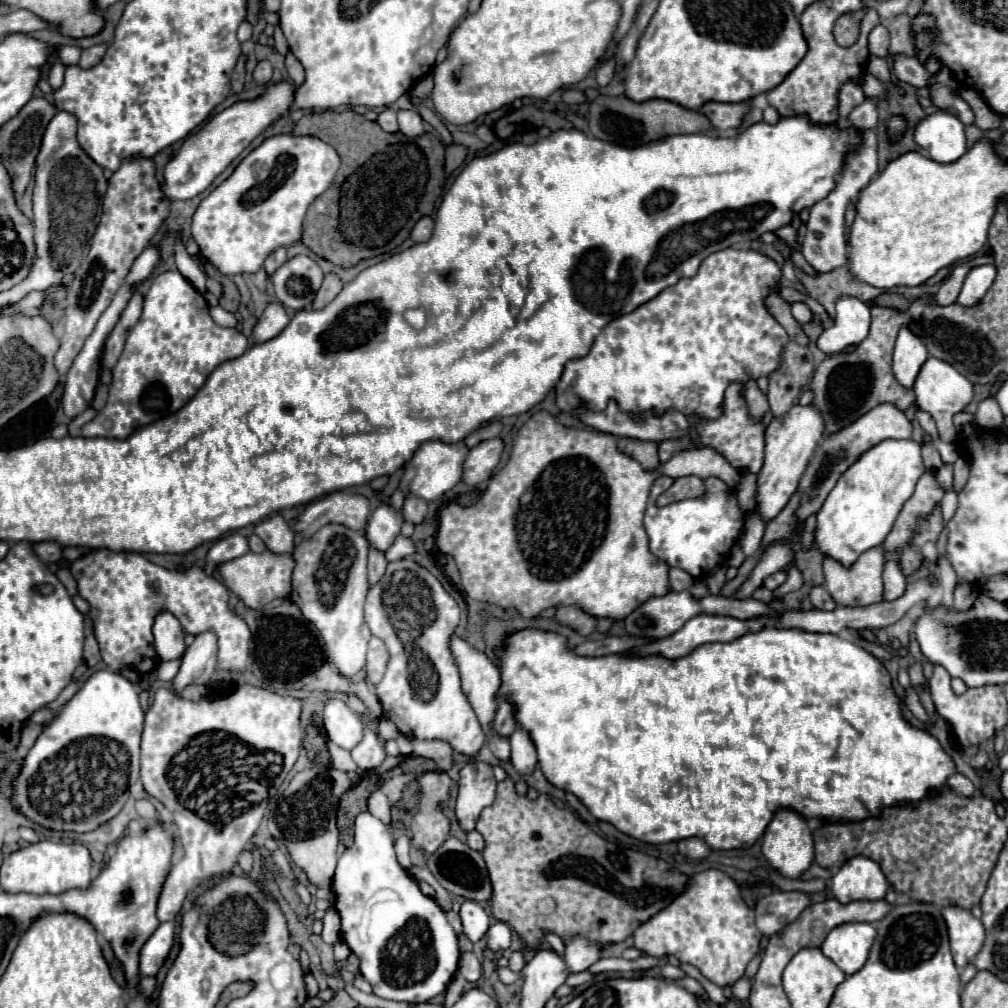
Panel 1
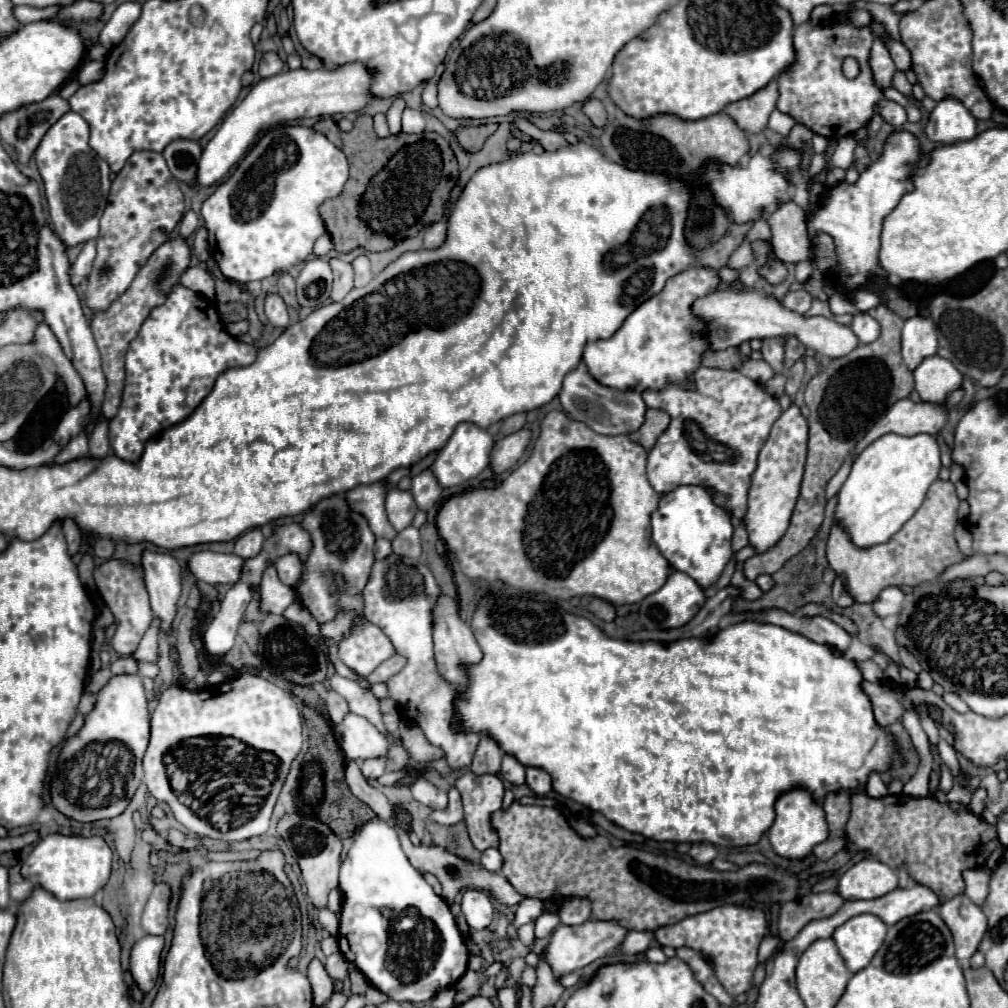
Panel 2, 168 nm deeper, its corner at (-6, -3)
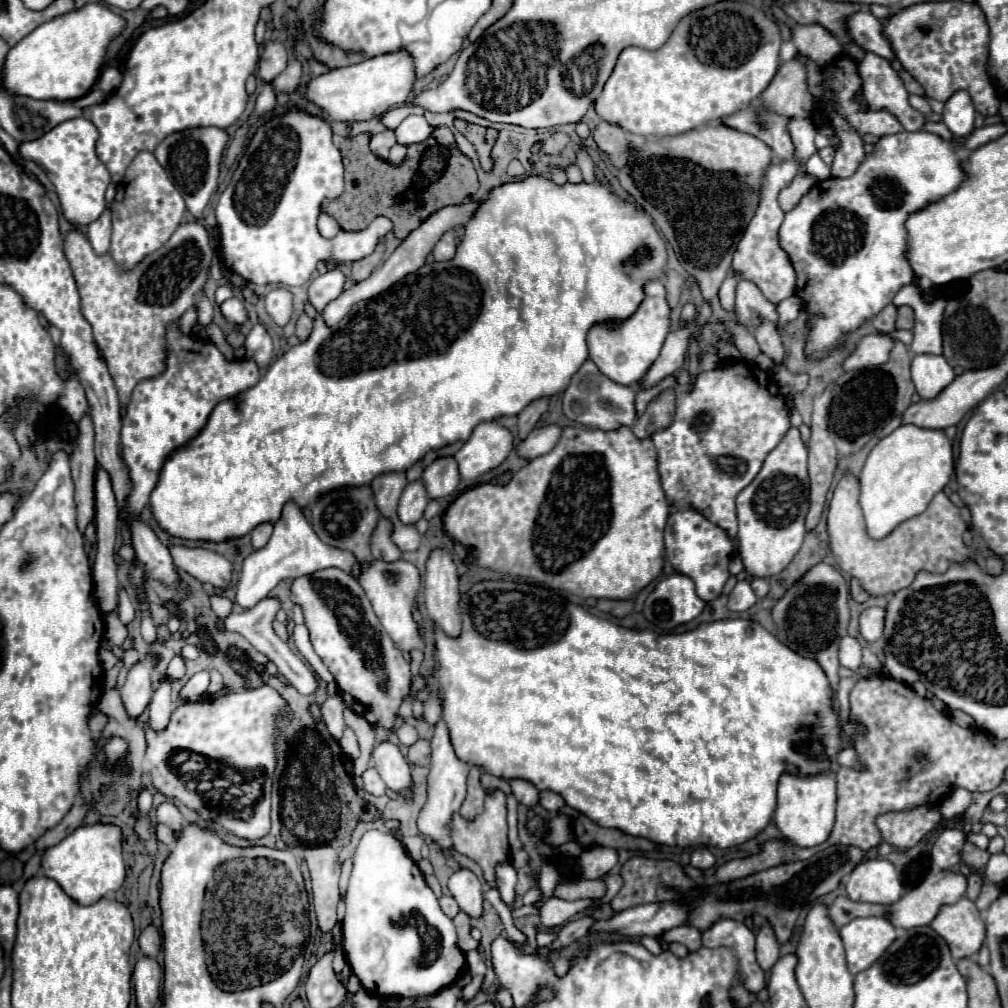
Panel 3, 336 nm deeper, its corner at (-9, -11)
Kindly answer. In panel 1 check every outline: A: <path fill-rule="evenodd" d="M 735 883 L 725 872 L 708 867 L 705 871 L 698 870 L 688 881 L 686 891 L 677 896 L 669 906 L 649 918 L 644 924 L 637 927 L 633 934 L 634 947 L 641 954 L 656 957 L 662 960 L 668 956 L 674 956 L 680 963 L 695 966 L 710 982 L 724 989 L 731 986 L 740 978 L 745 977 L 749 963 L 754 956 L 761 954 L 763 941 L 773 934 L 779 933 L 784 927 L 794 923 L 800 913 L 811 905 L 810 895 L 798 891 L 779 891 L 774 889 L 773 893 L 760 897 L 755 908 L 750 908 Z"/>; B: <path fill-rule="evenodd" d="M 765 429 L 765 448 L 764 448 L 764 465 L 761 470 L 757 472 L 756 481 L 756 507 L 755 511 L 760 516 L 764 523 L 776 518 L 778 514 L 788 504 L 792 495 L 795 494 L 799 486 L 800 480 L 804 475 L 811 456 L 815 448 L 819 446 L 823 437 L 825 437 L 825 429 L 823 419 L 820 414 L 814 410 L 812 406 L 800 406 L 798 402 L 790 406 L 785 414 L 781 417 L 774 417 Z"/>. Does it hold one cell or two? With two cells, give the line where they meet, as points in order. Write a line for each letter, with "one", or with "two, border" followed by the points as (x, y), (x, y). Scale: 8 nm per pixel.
A: two, border (754, 908), (754, 922), (764, 938)
B: one

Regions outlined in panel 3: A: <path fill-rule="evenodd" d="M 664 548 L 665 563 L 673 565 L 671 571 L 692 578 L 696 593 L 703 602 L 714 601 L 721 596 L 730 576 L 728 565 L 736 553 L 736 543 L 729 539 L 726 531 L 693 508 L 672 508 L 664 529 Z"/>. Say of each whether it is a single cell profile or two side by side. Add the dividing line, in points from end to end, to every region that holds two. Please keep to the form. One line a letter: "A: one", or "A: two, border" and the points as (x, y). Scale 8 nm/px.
A: one

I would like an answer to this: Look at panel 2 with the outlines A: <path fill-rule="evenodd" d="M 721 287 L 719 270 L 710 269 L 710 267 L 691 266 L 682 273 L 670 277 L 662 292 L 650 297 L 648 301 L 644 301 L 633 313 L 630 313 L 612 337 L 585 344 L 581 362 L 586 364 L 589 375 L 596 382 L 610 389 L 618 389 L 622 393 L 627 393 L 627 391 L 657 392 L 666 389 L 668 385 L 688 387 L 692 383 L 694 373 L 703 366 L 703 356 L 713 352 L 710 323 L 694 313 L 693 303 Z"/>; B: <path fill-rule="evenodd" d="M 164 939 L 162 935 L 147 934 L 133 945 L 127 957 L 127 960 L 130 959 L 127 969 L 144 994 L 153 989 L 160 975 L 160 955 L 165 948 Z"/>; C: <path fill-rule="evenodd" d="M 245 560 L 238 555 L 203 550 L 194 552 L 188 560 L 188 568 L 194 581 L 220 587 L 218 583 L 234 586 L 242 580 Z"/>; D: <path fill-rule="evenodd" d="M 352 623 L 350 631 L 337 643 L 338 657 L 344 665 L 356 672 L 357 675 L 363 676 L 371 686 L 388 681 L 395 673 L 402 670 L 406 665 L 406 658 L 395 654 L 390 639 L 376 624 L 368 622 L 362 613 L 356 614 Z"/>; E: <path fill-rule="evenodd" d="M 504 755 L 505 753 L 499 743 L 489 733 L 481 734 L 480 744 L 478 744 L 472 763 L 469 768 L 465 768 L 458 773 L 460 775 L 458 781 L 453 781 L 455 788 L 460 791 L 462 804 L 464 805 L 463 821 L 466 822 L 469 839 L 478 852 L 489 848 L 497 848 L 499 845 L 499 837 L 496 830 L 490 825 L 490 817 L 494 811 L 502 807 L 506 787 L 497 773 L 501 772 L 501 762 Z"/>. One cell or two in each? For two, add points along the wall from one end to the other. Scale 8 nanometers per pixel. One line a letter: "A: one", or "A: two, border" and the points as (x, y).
A: one
B: one
C: one
D: two, border (395, 654), (383, 660), (365, 678)
E: two, border (468, 768), (476, 773), (489, 772), (496, 774)

